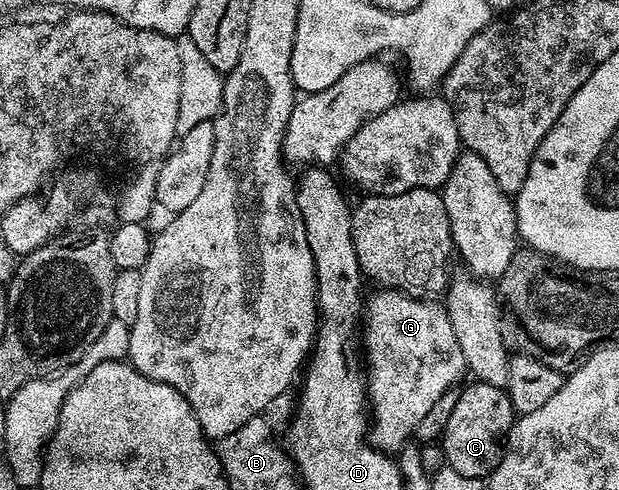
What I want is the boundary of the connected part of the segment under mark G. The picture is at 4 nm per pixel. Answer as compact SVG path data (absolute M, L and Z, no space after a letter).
M385 288L375 291L371 298L369 295L365 299L364 317L360 322L360 346L362 338L362 346L366 349L364 377L368 395L368 437L376 449L395 452L409 438L415 437L420 420L435 407L444 392L455 389L463 381L462 374L465 375L467 369L456 332L452 332L452 320L441 301L410 298L398 290Z

